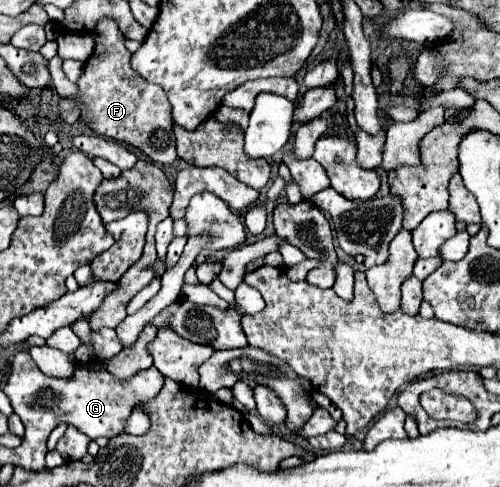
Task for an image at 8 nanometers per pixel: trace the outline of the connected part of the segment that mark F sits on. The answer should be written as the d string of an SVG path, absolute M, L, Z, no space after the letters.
M99 19L91 37L95 41L95 51L89 57L85 73L77 83L81 91L81 101L77 103L93 123L93 131L137 147L139 151L147 153L155 163L173 163L177 159L177 151L167 93L157 83L151 83L143 79L137 71L133 71L133 53L125 47L127 37L121 33L119 25L113 19Z

